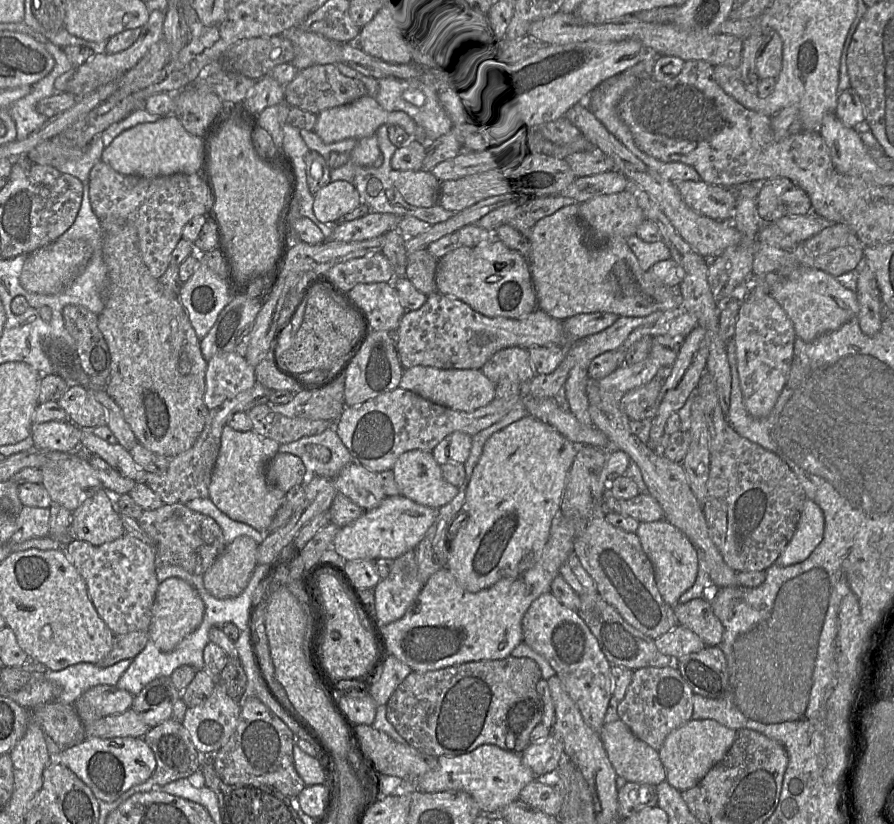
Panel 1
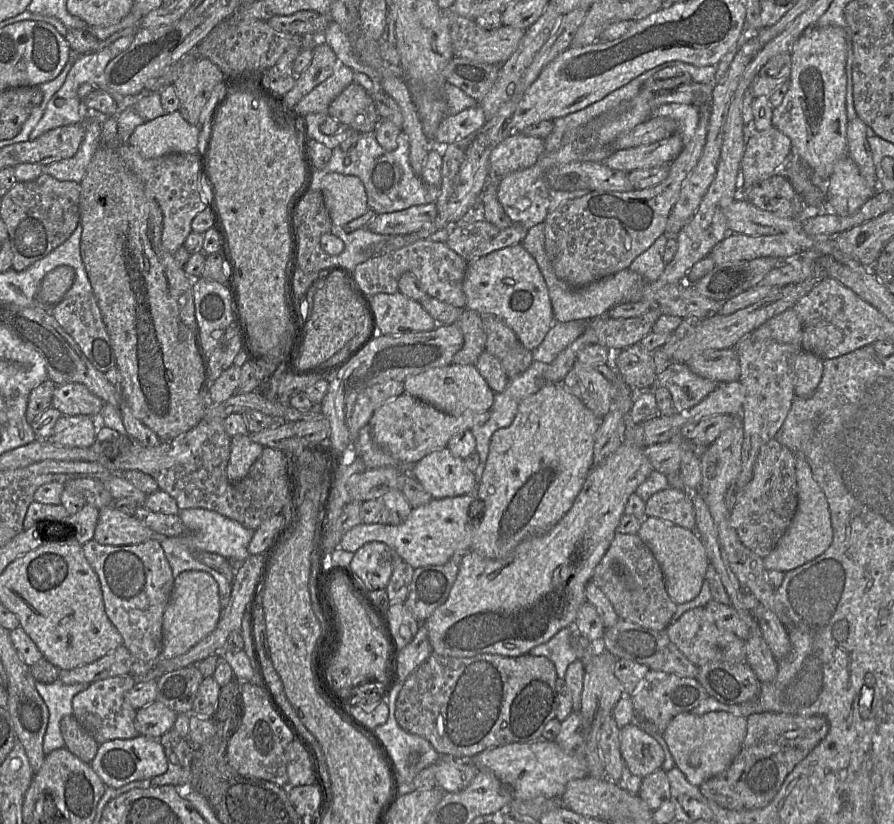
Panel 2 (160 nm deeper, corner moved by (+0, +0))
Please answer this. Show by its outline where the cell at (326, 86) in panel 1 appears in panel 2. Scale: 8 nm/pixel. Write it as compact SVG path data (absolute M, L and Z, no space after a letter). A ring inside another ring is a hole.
M355 81L332 101L328 114L360 133L374 133L381 120L369 92Z

